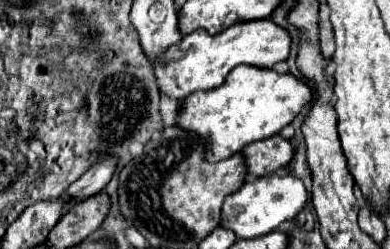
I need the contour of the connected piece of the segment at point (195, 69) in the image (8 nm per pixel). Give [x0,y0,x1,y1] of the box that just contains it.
[155,18,291,100]

